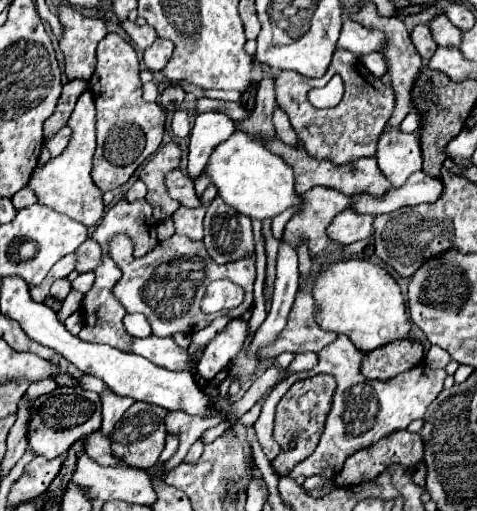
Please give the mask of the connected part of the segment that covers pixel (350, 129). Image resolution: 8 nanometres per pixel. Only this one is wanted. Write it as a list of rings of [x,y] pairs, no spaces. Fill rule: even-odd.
[[[336,48],[332,62],[322,78],[306,78],[298,72],[282,70],[274,80],[274,88],[276,88],[276,104],[288,114],[290,124],[296,130],[308,154],[316,158],[330,158],[334,164],[346,164],[362,156],[374,156],[378,138],[396,106],[392,86],[384,84],[380,78],[370,74],[356,60],[354,54],[340,48]],[[334,74],[340,74],[344,80],[346,90],[342,102],[326,110],[314,108],[306,98],[308,90],[314,86],[324,86]]]

